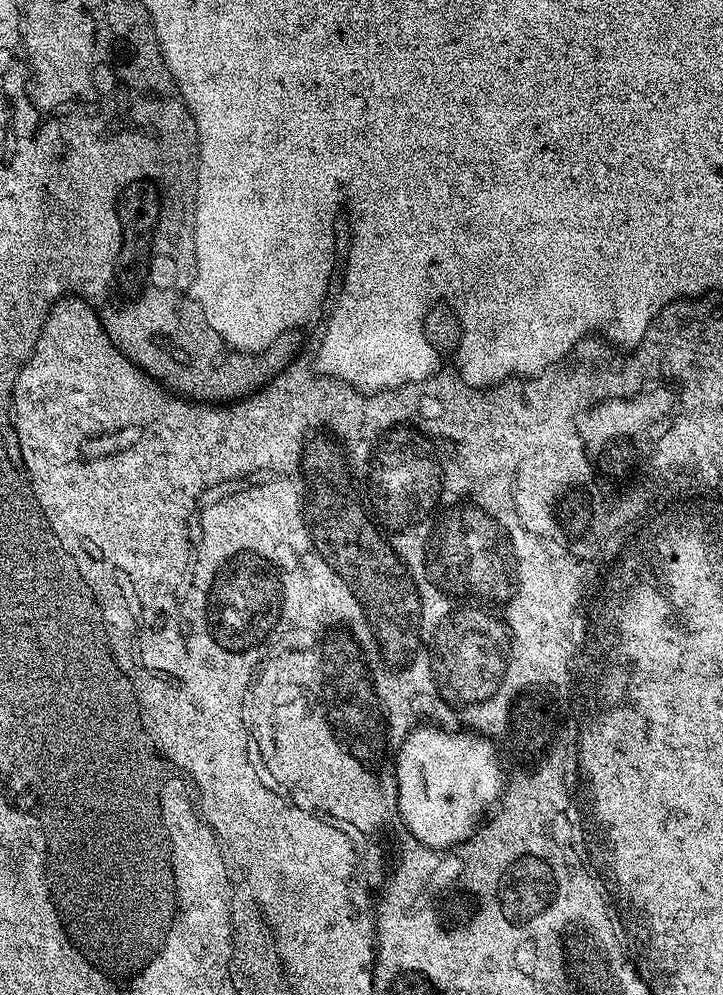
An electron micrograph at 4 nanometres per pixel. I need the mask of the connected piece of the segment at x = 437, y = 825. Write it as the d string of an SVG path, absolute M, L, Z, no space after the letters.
M416 732L394 770L394 797L404 824L418 842L437 850L455 849L469 839L497 807L505 787L506 773L497 770L492 748L472 736Z

